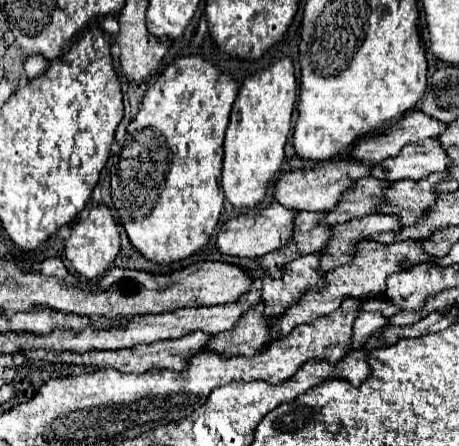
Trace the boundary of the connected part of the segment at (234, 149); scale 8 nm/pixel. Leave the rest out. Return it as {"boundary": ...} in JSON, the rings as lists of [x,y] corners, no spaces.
{"boundary":[[[285,57],[273,63],[269,69],[249,77],[233,103],[223,157],[223,191],[233,207],[255,209],[267,195],[269,183],[279,173],[285,159],[283,149],[291,129],[291,115],[297,97],[295,69]]]}

